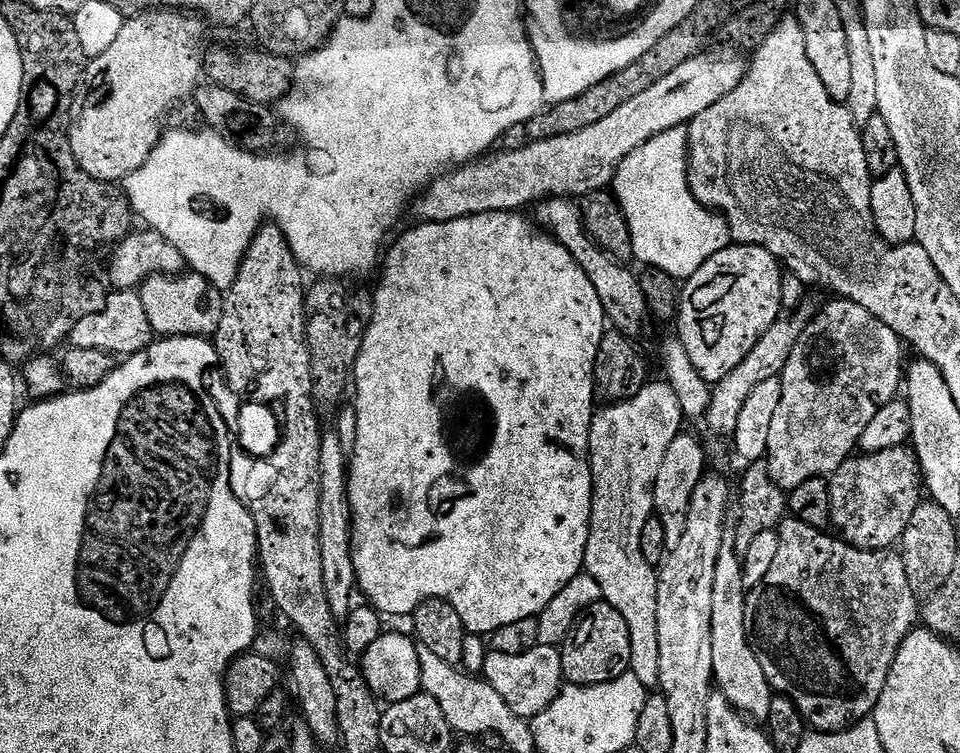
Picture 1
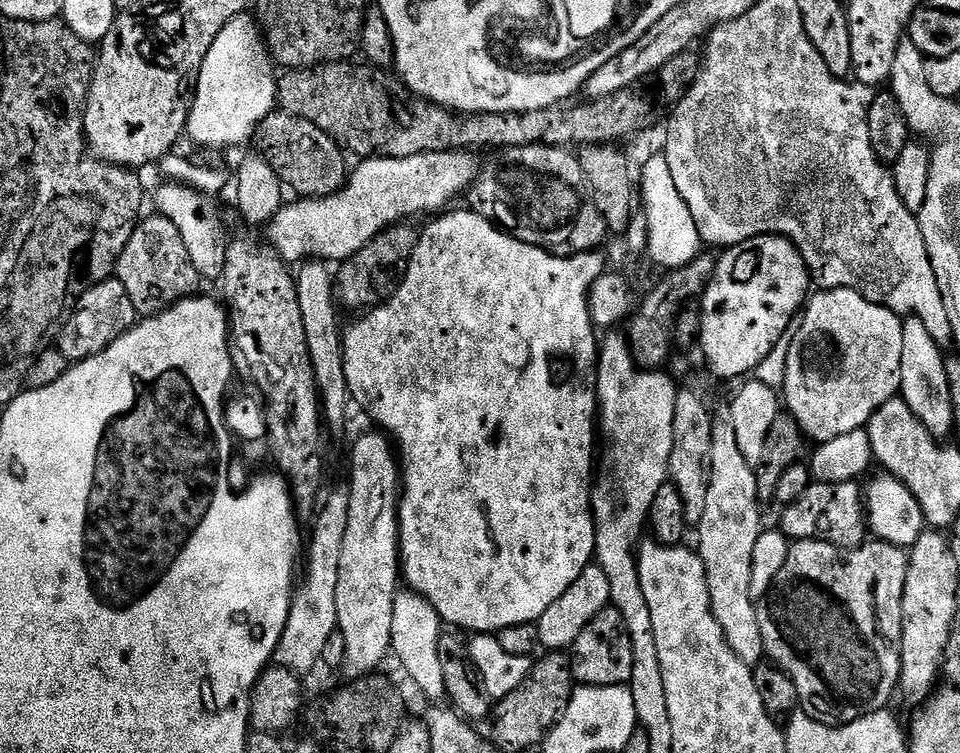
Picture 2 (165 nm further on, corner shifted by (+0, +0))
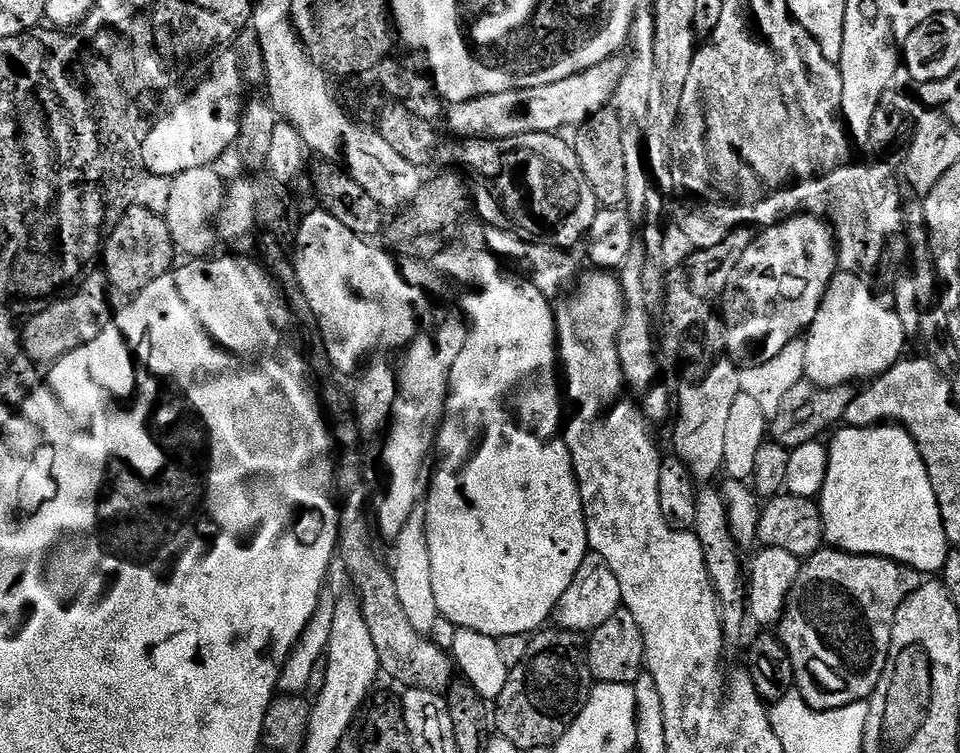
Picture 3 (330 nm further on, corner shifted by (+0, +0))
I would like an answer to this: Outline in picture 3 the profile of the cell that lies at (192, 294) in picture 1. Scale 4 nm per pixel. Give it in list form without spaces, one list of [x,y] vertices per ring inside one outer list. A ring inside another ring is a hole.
[[[132,206],[109,231],[102,245],[102,271],[115,291],[117,288],[131,298],[150,286],[150,282],[162,278],[162,274],[171,272],[175,256],[178,256],[178,249],[170,238],[165,217],[148,208]]]

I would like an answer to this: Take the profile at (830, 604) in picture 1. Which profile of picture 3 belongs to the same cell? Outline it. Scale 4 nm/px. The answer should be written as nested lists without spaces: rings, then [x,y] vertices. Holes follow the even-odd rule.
[[[821,550],[813,556],[807,557],[801,563],[800,573],[790,590],[788,601],[784,607],[784,616],[778,625],[778,639],[783,644],[784,649],[790,654],[790,662],[794,666],[794,674],[796,675],[795,691],[799,692],[804,701],[815,712],[833,712],[851,704],[867,701],[872,697],[884,673],[884,667],[888,665],[888,651],[892,641],[892,628],[896,625],[898,610],[902,606],[902,602],[906,602],[906,598],[910,598],[910,594],[914,594],[914,590],[919,588],[921,583],[921,573],[915,572],[913,568],[907,568],[905,564],[898,564],[894,560],[887,560],[885,556],[856,556],[853,552]]]

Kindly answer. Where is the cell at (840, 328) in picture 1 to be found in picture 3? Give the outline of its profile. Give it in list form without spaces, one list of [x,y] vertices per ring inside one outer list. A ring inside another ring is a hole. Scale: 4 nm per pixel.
[[[840,270],[833,276],[814,322],[806,329],[804,380],[807,383],[817,384],[819,388],[837,388],[843,384],[871,382],[900,363],[905,355],[902,318],[898,318],[895,307],[887,299],[884,301],[882,297],[875,296],[868,284],[871,283],[854,272]]]

